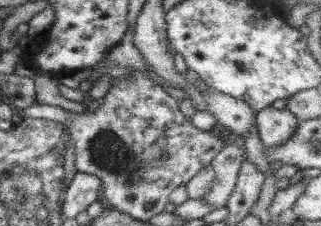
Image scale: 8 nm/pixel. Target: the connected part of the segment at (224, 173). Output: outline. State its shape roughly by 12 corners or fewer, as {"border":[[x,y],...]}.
{"border":[[238,142],[223,146],[208,161],[213,179],[202,197],[222,208],[246,159]]}

